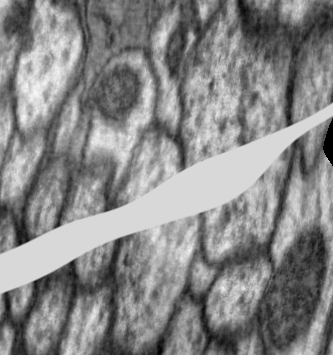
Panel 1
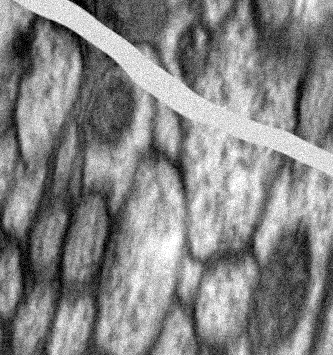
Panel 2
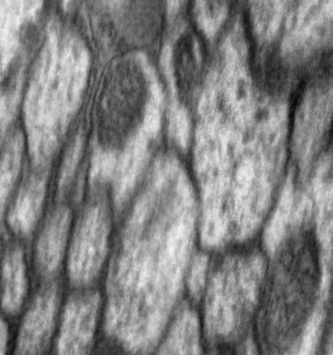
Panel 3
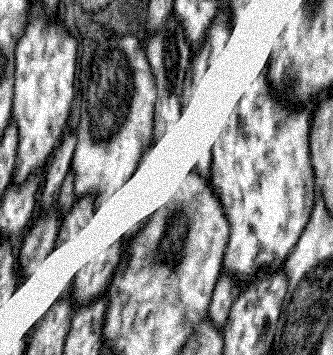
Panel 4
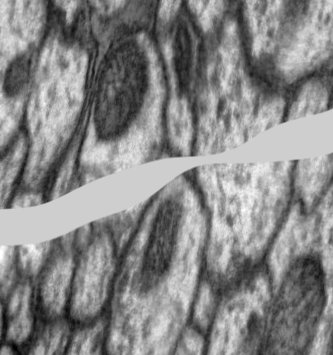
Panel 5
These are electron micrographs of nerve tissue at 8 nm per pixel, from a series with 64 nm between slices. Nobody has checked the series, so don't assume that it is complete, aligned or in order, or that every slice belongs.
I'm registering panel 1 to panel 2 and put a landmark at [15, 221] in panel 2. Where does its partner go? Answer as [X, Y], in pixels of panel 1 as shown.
[11, 198]

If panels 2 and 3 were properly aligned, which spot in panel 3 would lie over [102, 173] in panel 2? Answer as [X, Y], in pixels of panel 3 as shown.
[108, 163]

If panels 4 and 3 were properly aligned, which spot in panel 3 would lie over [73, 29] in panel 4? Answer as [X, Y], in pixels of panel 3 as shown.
[90, 41]

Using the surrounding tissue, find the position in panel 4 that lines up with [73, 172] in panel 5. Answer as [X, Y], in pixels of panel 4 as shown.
[66, 177]

